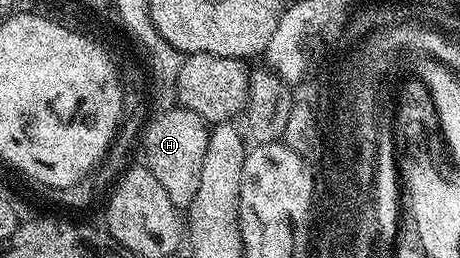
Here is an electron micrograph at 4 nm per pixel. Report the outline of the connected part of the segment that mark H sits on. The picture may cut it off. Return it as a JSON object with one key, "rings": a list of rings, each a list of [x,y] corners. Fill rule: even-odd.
{"rings":[[[179,106],[173,114],[167,114],[153,125],[144,140],[143,163],[150,173],[163,185],[167,197],[179,209],[188,208],[189,202],[199,189],[199,169],[203,169],[203,153],[207,153],[210,124],[199,113]]]}

